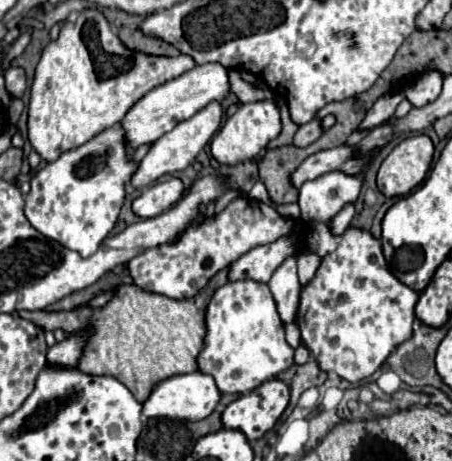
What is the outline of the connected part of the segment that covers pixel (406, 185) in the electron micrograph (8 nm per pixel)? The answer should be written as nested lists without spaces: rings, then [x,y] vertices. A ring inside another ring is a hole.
[[[427,135],[403,139],[383,159],[377,171],[377,187],[385,197],[401,197],[413,191],[425,177],[433,161],[433,143]]]

